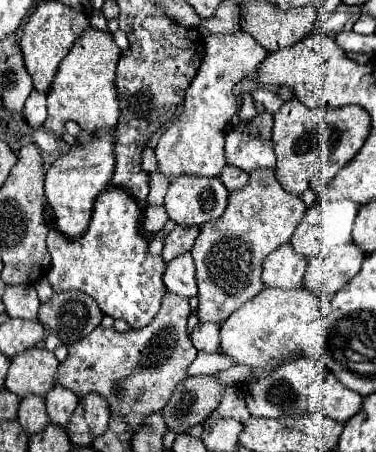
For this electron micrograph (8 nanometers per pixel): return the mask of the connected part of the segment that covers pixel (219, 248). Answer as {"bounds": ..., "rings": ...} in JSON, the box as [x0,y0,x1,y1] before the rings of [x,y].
{"bounds":[191,170,305,322],"rings":[[[255,170],[255,174],[249,174],[249,184],[243,190],[229,194],[223,216],[201,228],[191,250],[199,286],[199,322],[225,322],[237,308],[265,288],[261,282],[263,260],[291,240],[303,214],[305,204],[301,198],[285,194],[277,184],[273,170]]]}

